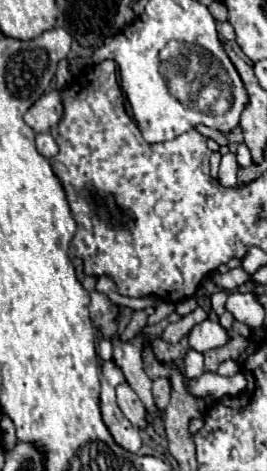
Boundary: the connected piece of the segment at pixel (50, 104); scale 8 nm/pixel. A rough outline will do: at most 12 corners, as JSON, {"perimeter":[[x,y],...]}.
{"perimeter":[[49,91],[23,115],[35,133],[45,133],[63,115],[59,91]]}

